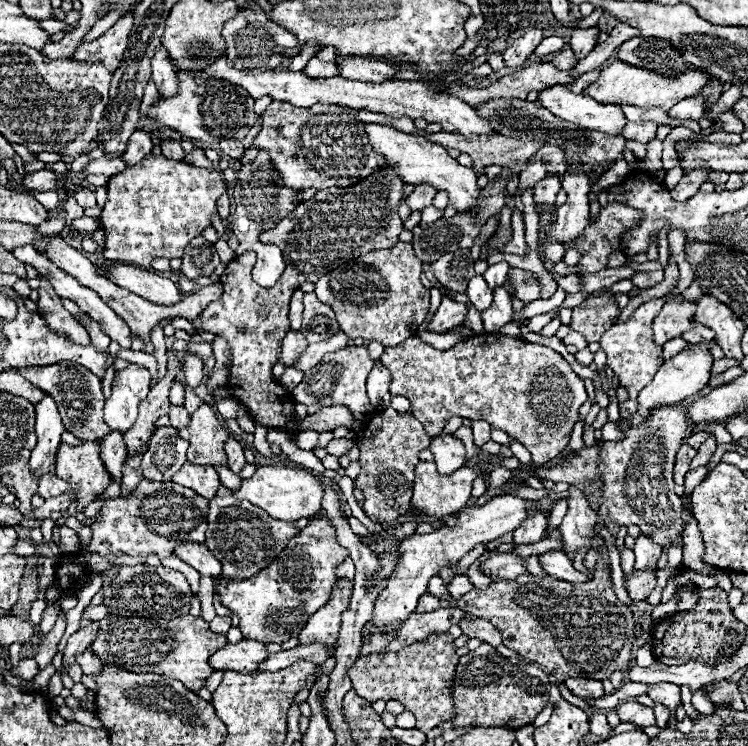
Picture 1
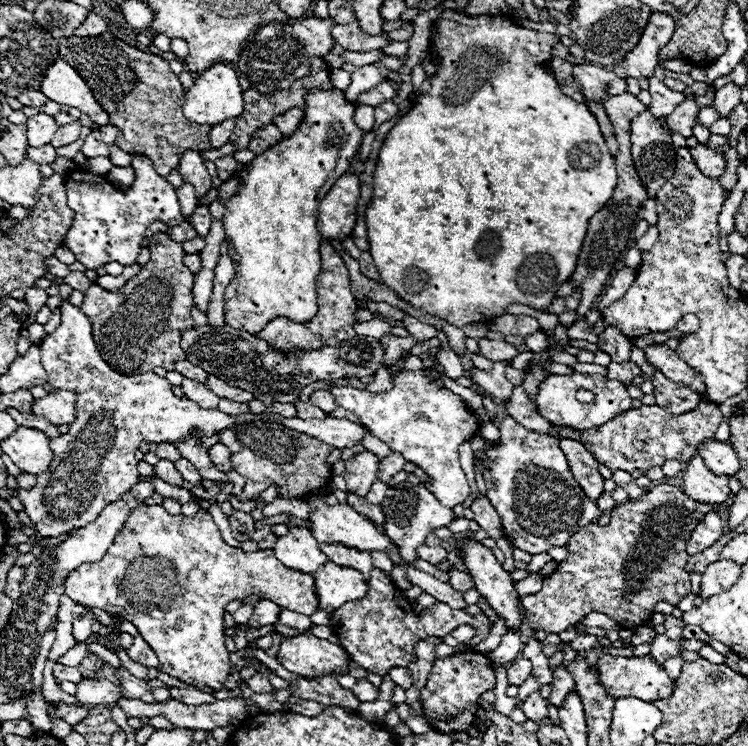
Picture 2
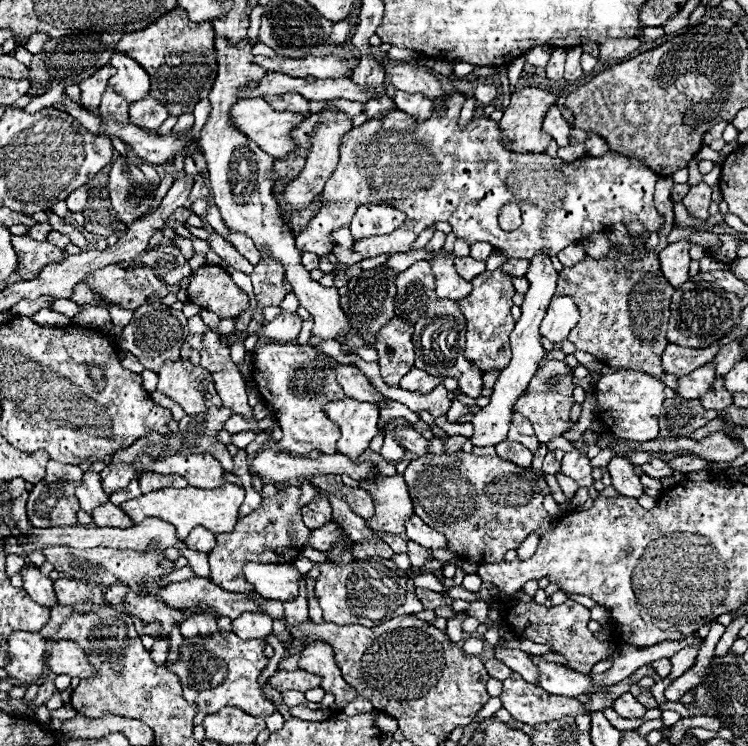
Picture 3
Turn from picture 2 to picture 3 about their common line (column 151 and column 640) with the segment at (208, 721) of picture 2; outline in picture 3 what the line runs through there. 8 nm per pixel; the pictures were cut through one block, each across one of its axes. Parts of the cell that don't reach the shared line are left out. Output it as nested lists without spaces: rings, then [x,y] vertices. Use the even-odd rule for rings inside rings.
[[[630,692],[622,694],[620,698],[616,698],[614,704],[612,704],[612,708],[614,708],[614,710],[618,712],[618,716],[622,716],[622,718],[640,718],[640,716],[644,716],[644,712],[646,712],[646,708],[644,708]]]

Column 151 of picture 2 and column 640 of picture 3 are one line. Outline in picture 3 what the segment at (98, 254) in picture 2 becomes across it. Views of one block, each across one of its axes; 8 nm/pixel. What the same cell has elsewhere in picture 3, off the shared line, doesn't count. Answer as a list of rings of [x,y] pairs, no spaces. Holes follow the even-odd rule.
[[[454,92],[446,98],[446,110],[432,114],[430,120],[414,124],[410,116],[400,110],[390,112],[386,118],[370,118],[366,124],[352,128],[340,142],[340,162],[324,188],[326,206],[310,220],[306,230],[298,234],[296,246],[300,252],[314,252],[318,256],[330,254],[330,232],[342,226],[350,226],[350,220],[358,206],[366,202],[388,202],[408,214],[404,224],[390,236],[362,238],[354,242],[354,252],[364,258],[376,254],[408,252],[414,240],[428,226],[436,222],[448,222],[458,238],[474,242],[490,242],[494,250],[504,252],[508,258],[534,258],[536,252],[556,256],[568,244],[588,238],[594,232],[606,232],[612,224],[640,222],[646,232],[656,232],[664,224],[664,216],[654,208],[655,185],[659,175],[634,158],[626,158],[620,152],[606,152],[604,156],[582,156],[574,162],[562,158],[550,158],[544,152],[514,152],[502,142],[502,130],[498,122],[488,118],[472,118],[472,122],[460,130],[458,116],[464,104],[464,96]],[[506,204],[520,204],[522,226],[520,232],[504,232],[498,226],[498,214]]]

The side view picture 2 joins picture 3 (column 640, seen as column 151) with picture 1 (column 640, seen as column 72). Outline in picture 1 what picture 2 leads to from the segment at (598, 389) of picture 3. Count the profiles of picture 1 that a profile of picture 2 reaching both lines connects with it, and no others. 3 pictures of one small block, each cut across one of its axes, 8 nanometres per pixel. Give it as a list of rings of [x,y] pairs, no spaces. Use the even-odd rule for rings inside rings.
[[[650,300],[634,310],[632,318],[628,318],[622,324],[614,324],[602,338],[600,346],[606,352],[606,364],[614,370],[614,374],[620,380],[620,386],[626,388],[628,398],[620,404],[620,416],[630,416],[630,412],[638,410],[638,392],[654,378],[654,372],[662,366],[662,348],[654,344],[654,334],[650,324],[654,322],[654,316],[658,316],[664,300]],[[678,404],[662,406],[654,408],[654,412],[650,412],[642,424],[626,428],[624,440],[600,444],[598,472],[604,482],[604,500],[594,524],[594,538],[600,536],[600,528],[606,522],[616,522],[618,526],[636,524],[656,544],[670,546],[680,538],[684,528],[680,520],[682,500],[678,494],[674,494],[672,470],[674,456],[682,446],[688,426],[690,418],[686,416],[686,408]]]

